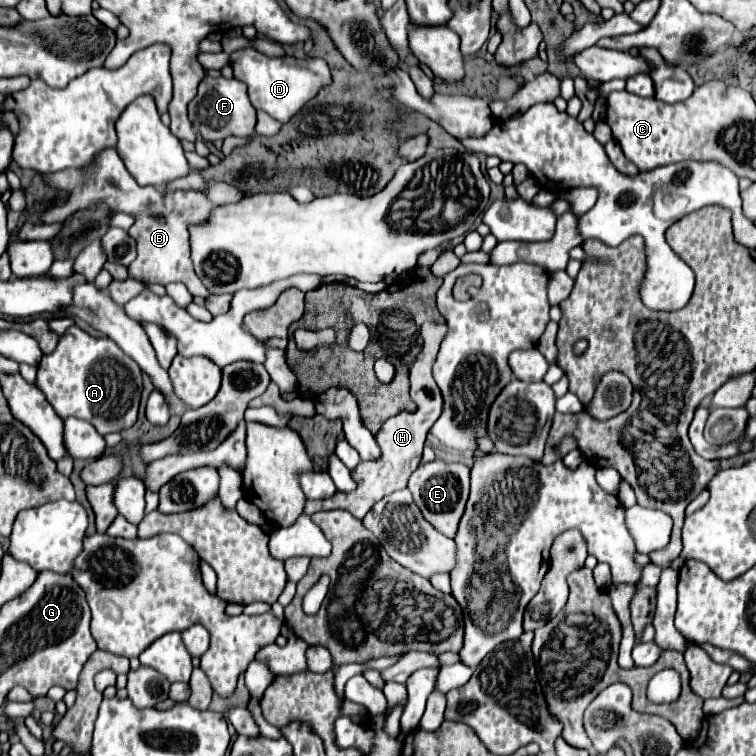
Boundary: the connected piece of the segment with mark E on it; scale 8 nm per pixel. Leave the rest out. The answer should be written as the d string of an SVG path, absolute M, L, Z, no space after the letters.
M433 459L431 463L421 463L411 473L407 489L411 491L413 501L423 513L423 517L443 535L455 537L459 517L465 511L465 503L469 497L469 467L465 463L447 463L441 459Z

